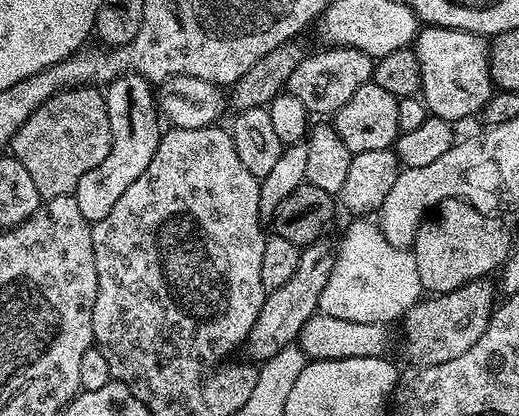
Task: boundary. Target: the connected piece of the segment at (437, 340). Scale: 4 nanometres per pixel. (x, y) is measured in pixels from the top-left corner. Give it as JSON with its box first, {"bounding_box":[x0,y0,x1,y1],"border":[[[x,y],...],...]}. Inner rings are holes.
{"bounding_box":[403,279,495,367],"border":[[[478,279],[460,285],[450,293],[438,293],[426,296],[412,305],[403,318],[409,338],[405,341],[405,353],[417,367],[447,363],[447,359],[456,359],[468,351],[487,331],[489,320],[495,312],[492,280]]]}

